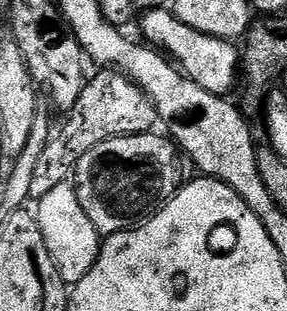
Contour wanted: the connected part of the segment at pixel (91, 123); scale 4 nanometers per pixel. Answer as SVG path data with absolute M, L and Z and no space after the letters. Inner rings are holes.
M100 69L97 75L85 82L78 101L67 112L64 128L51 136L42 157L31 178L30 195L33 200L46 197L58 185L69 182L75 176L76 166L94 145L102 145L102 141L122 137L123 135L142 135L153 130L158 123L156 106L133 79L119 69Z

